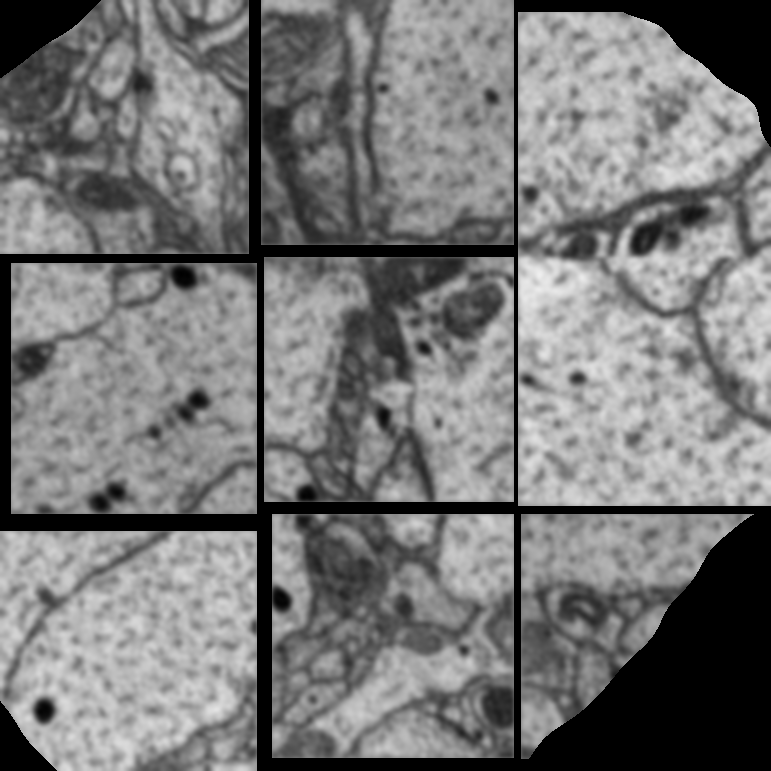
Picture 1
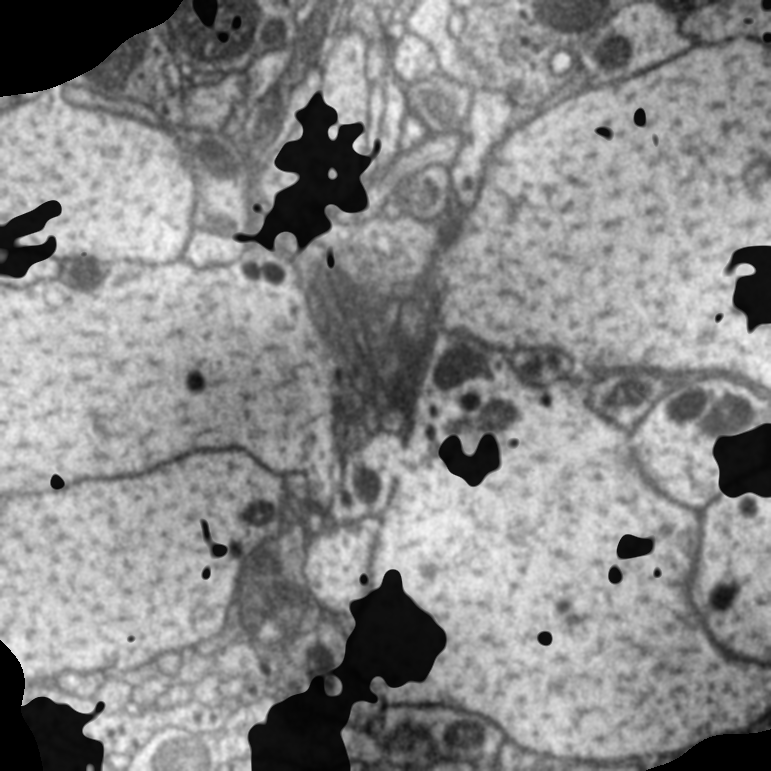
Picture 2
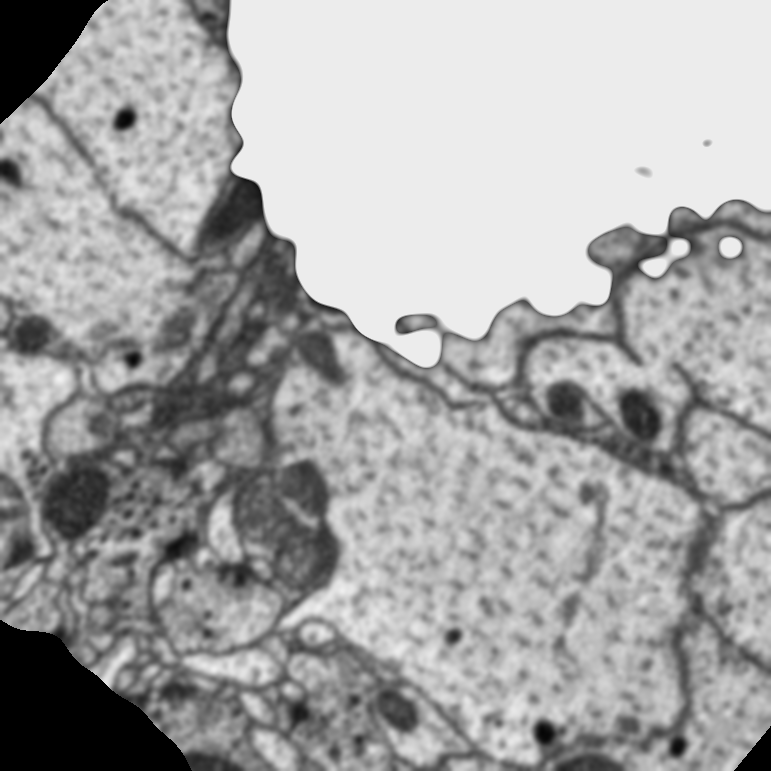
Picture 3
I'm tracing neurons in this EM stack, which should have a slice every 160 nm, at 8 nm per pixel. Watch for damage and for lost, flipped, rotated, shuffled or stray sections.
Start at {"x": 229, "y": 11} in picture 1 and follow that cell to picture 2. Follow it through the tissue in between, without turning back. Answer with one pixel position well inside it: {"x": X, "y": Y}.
{"x": 413, "y": 59}

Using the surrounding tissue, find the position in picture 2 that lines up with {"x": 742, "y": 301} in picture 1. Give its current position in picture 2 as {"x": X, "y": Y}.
{"x": 769, "y": 516}

